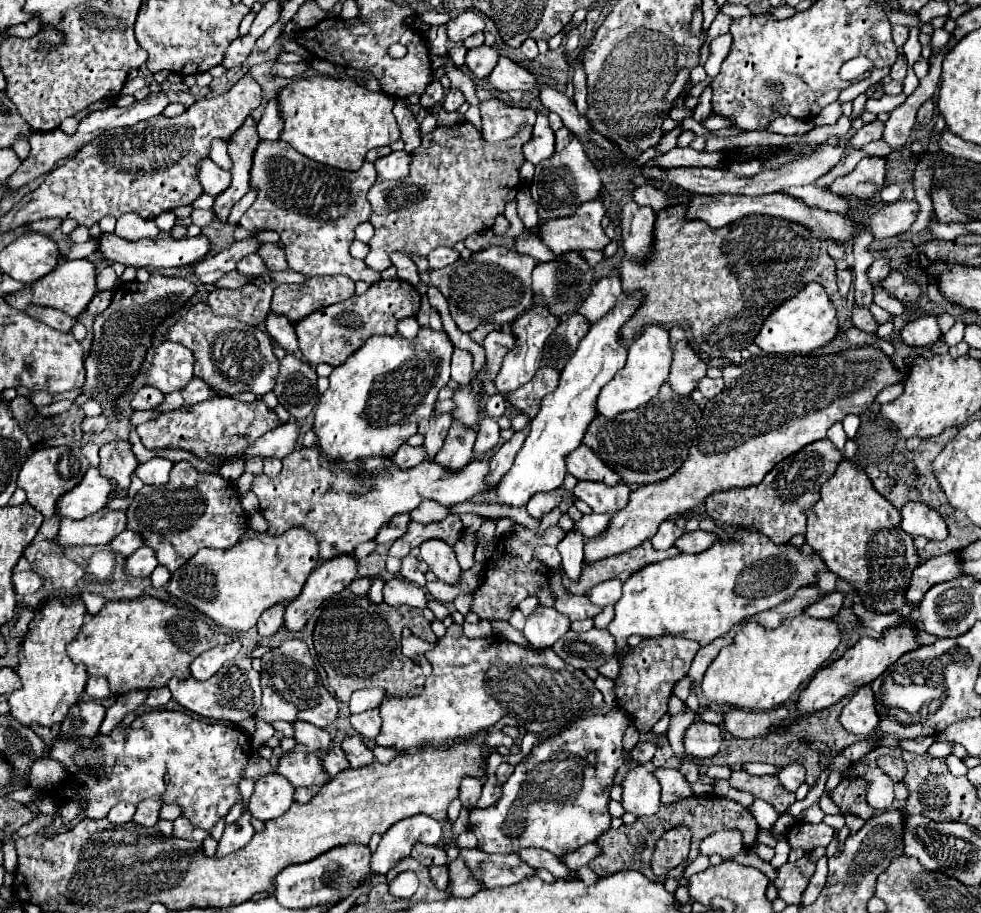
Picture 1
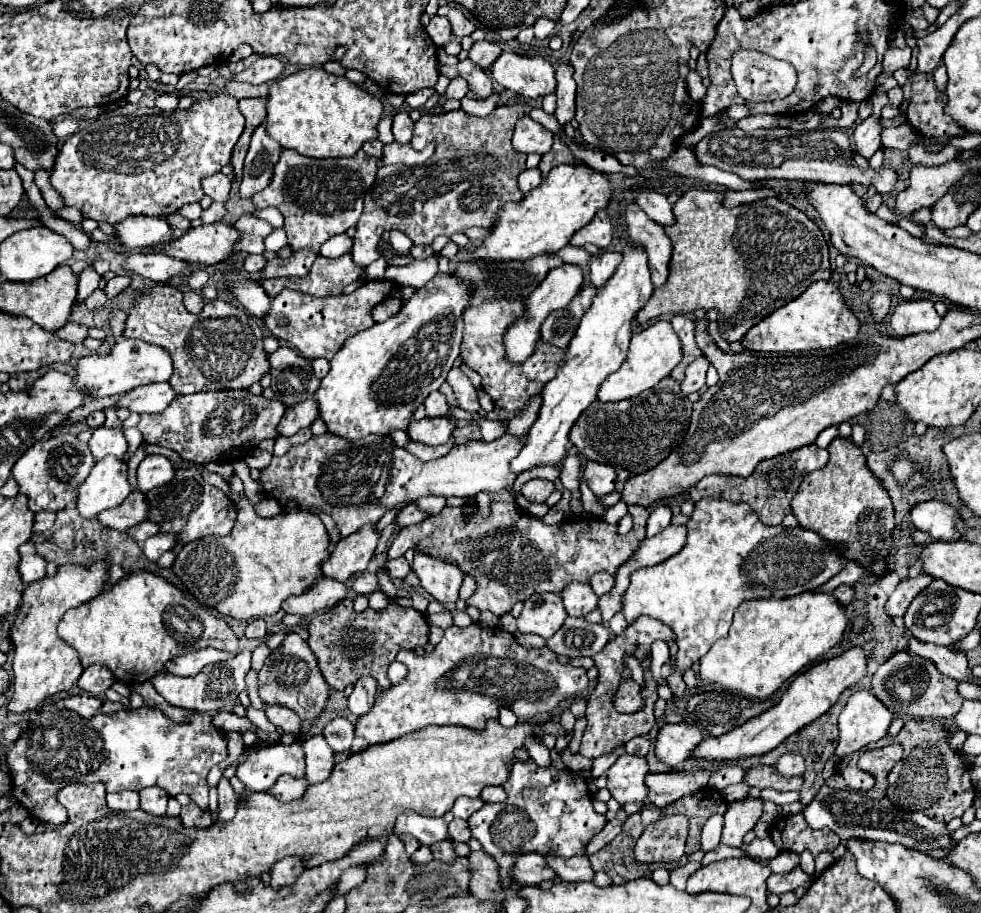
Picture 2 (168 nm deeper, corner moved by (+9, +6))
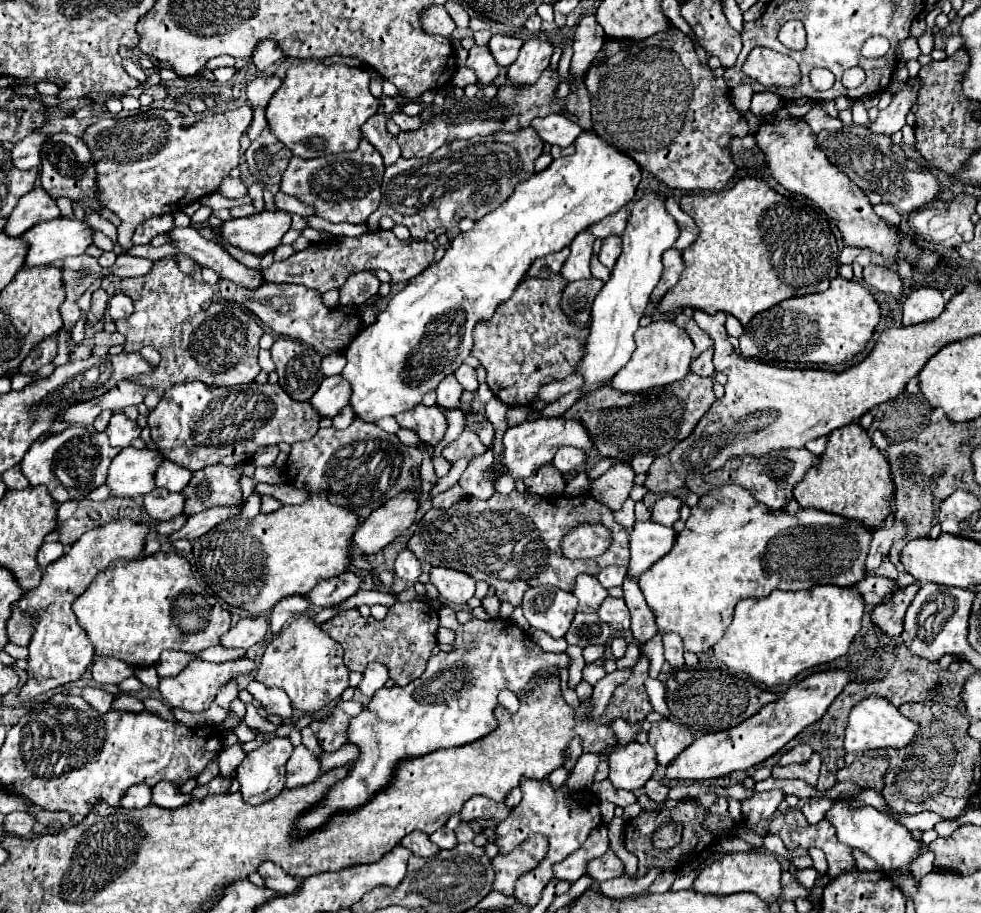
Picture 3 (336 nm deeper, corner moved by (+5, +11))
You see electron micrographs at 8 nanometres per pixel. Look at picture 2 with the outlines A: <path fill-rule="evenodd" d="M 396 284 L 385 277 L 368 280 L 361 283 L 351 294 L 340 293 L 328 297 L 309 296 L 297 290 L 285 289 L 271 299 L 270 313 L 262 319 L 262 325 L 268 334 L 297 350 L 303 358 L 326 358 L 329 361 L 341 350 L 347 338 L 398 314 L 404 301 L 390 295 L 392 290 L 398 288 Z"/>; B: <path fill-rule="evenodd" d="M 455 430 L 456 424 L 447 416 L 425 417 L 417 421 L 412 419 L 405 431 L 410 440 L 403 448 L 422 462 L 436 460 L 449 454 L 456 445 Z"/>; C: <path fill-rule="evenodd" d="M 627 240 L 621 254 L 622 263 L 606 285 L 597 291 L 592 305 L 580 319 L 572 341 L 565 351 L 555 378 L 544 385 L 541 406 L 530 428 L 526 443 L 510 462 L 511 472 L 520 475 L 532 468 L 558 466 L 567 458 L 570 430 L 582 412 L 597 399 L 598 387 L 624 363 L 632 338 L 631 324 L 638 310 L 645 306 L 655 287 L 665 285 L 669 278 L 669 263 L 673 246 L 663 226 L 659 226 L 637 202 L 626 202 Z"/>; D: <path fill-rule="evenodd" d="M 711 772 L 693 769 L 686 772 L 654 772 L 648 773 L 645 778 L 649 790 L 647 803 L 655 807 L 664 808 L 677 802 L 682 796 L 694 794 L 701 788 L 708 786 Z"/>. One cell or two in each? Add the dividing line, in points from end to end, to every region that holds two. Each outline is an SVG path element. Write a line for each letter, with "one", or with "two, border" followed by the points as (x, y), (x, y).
A: two, border (390, 298), (380, 302), (371, 311), (375, 322)
B: two, border (453, 437), (443, 444), (434, 446), (413, 439), (410, 440)
C: two, border (626, 242), (640, 246), (645, 251), (650, 280), (655, 286)
D: one

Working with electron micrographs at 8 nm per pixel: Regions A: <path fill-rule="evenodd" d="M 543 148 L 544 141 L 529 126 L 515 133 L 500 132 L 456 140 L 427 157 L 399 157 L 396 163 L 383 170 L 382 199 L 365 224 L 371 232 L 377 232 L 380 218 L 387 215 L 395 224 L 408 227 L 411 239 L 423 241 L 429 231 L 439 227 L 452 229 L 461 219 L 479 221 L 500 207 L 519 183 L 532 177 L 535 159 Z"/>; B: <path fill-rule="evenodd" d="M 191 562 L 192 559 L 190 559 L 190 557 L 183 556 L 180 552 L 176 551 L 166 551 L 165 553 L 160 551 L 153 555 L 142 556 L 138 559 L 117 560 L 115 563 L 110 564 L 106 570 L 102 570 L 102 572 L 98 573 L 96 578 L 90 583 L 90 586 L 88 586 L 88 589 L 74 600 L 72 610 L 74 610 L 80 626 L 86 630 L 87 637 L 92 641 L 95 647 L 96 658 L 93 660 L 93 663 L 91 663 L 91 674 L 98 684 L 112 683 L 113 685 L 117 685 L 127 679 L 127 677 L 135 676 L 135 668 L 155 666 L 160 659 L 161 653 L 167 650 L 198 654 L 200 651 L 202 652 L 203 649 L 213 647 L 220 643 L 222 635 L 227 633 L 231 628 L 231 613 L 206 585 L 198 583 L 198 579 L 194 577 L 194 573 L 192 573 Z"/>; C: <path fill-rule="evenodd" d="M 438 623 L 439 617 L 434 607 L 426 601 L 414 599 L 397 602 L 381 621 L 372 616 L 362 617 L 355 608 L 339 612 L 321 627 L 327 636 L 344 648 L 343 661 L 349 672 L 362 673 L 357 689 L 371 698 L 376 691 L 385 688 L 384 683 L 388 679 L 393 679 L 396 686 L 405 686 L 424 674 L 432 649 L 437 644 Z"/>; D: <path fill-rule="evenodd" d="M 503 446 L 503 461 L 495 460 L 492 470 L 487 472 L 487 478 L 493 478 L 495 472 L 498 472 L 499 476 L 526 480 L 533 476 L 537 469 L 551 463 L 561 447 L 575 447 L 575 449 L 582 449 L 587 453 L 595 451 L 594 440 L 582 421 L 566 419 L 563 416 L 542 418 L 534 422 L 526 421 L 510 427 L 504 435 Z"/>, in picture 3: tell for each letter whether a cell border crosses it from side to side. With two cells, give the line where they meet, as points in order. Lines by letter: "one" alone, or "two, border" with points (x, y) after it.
A: one
B: two, border (96, 657), (113, 656), (135, 667)
C: two, border (363, 672), (370, 662), (377, 661), (386, 668), (389, 678)
D: one

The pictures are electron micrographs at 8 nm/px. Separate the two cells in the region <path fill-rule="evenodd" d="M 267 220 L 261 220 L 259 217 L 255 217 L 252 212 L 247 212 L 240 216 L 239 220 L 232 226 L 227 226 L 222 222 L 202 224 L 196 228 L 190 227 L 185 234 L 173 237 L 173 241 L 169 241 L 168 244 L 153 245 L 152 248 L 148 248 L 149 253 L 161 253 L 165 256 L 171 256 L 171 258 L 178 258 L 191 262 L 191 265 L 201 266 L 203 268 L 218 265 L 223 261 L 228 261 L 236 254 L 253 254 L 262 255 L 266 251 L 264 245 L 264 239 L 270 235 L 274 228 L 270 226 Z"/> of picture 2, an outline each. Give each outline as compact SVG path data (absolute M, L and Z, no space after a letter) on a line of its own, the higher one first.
M247 212L240 216L234 223L240 236L237 243L233 245L233 253L262 255L266 251L264 239L270 235L274 228L270 226L267 220L261 220L255 217L252 212Z
M222 222L202 224L196 228L190 227L182 236L173 237L168 244L153 245L147 251L191 262L193 267L205 268L232 258L233 245L239 236L240 232L234 225L227 226Z

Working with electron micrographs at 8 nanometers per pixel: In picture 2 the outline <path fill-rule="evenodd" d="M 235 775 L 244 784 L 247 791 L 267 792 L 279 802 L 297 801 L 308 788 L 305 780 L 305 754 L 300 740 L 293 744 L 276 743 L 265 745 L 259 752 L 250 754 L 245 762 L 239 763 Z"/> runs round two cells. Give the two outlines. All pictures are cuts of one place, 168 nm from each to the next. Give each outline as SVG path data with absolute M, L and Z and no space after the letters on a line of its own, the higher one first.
M300 740L293 744L276 743L273 746L265 745L259 752L250 754L245 762L239 763L235 775L244 784L247 791L267 792L281 775L289 774L294 778L305 777L305 754Z
M284 774L278 777L277 782L267 790L267 794L272 795L279 802L293 802L302 797L307 788L308 782L305 777L294 778Z

